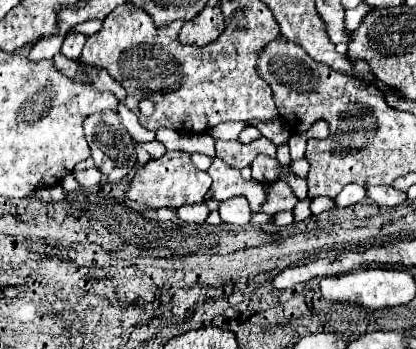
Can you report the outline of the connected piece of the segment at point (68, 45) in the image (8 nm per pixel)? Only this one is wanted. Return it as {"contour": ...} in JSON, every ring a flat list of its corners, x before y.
{"contour":[[69,35,69,37,65,37,65,41,63,41,61,53,63,53,65,57,77,59,77,57,81,55,83,45,85,45,85,35]]}

